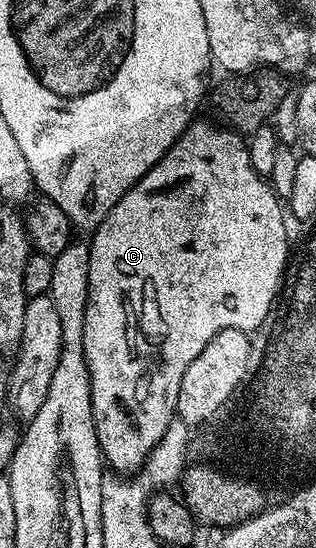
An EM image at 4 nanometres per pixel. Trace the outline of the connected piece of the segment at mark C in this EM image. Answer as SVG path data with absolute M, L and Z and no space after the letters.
M194 121L180 134L176 144L120 198L118 205L110 209L110 213L90 235L92 248L86 256L88 304L84 318L84 352L86 365L90 369L90 385L92 386L90 397L100 454L103 462L111 470L113 467L116 470L113 472L116 473L139 472L147 456L162 440L172 419L177 418L176 402L178 389L182 389L182 377L186 377L186 369L190 369L190 361L194 361L194 357L198 357L198 353L206 349L206 341L222 333L222 329L255 332L255 327L260 327L267 321L268 314L272 311L272 302L276 303L281 294L281 280L284 277L290 252L288 227L284 224L285 212L282 210L281 200L272 188L271 182L254 169L245 140L237 132L227 125L215 127L212 123L200 122Z

